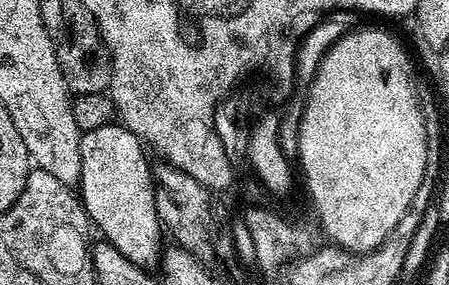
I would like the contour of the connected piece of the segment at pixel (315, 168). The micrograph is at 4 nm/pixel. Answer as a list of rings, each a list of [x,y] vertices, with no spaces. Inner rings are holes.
[[[365,27],[362,31],[351,29],[323,57],[323,61],[317,66],[317,72],[312,83],[307,88],[307,94],[303,99],[301,112],[301,128],[299,129],[299,149],[297,159],[301,163],[301,171],[305,174],[305,183],[309,186],[309,199],[313,202],[313,211],[325,230],[326,240],[334,244],[342,245],[344,250],[350,253],[364,253],[374,251],[375,248],[389,236],[391,229],[399,225],[399,217],[407,213],[407,205],[418,191],[427,170],[427,130],[424,128],[424,115],[421,112],[419,97],[417,96],[417,84],[413,77],[413,63],[405,52],[405,47],[389,31],[380,31],[377,27]]]

